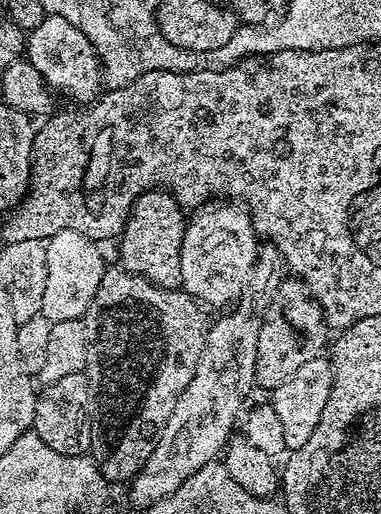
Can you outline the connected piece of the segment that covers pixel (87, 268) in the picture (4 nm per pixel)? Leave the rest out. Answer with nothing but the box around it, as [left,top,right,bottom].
[42,231,105,323]

